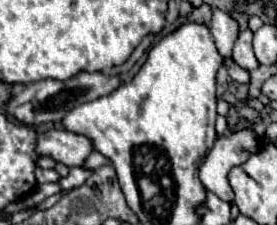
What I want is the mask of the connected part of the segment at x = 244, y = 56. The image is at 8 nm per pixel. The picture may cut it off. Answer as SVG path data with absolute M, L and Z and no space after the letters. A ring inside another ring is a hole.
M246 29L238 35L234 51L232 51L232 59L246 71L254 71L254 69L260 67L256 55L252 51L252 31L250 29ZM244 35L248 35L248 37L244 37Z

